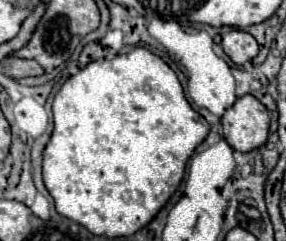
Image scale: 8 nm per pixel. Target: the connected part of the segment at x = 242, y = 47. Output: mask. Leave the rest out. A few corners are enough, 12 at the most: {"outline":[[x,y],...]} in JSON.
{"outline":[[236,28],[222,34],[226,56],[238,66],[258,54],[258,42]]}

